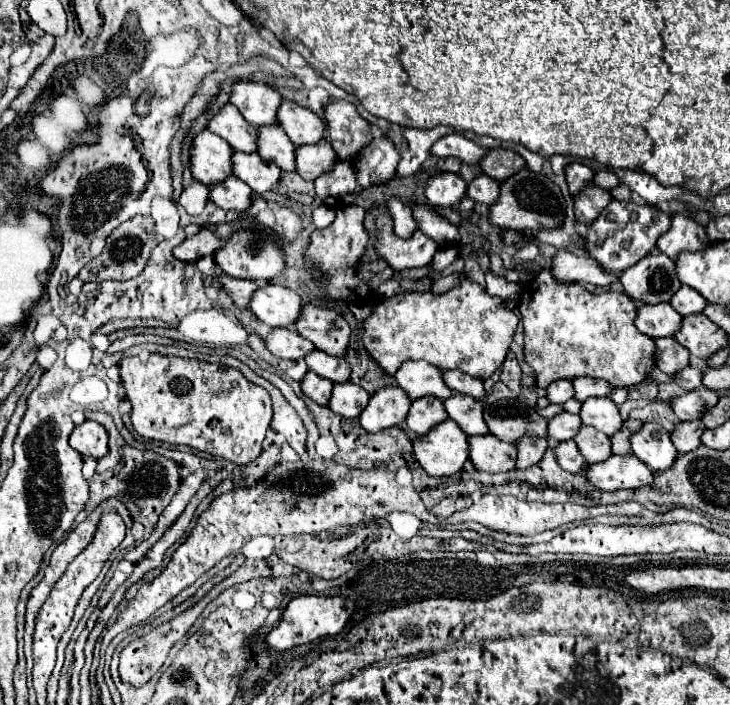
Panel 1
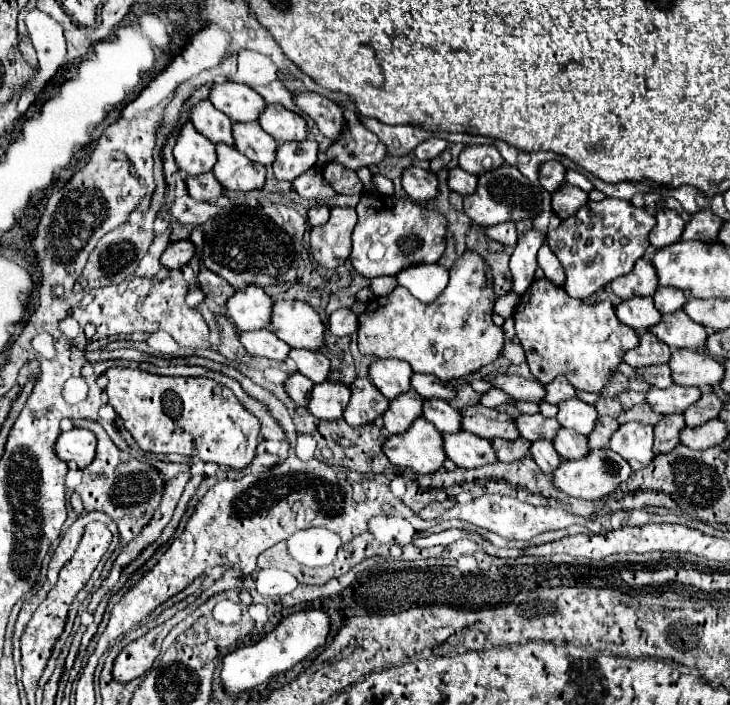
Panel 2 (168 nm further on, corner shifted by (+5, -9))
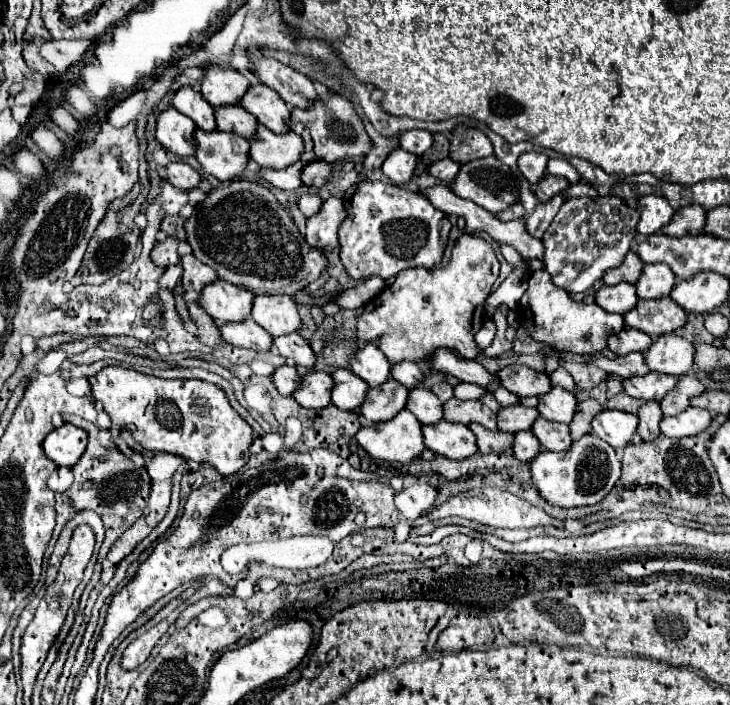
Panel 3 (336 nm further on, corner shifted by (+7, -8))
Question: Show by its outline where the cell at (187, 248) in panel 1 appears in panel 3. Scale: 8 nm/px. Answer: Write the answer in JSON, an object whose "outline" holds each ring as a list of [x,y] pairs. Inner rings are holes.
{"outline":[[[166,238],[164,242],[158,242],[152,250],[152,262],[156,266],[172,266],[172,264],[178,264],[180,262],[180,256],[178,256],[178,240],[176,238]]]}

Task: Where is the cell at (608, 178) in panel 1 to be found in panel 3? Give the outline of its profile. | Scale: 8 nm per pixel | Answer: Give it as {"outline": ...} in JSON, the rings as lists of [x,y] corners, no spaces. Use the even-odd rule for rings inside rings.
{"outline":[[[550,158],[548,160],[548,174],[558,176],[558,178],[566,178],[570,184],[580,182],[580,178],[582,178],[578,174],[578,170],[568,160],[564,160],[564,158]]]}

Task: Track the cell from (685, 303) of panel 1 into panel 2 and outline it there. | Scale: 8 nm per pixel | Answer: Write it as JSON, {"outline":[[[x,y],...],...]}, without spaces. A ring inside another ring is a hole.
{"outline":[[[658,285],[656,293],[654,293],[654,303],[660,313],[674,313],[674,311],[682,309],[682,305],[686,303],[686,295],[674,287]]]}

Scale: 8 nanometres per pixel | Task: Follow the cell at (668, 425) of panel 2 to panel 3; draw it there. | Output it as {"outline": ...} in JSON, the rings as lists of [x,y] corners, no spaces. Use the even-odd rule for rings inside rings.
{"outline":[[[646,402],[640,410],[638,410],[638,418],[640,418],[640,426],[638,426],[638,434],[642,436],[642,440],[646,442],[654,442],[660,434],[660,418],[662,410],[658,402]]]}

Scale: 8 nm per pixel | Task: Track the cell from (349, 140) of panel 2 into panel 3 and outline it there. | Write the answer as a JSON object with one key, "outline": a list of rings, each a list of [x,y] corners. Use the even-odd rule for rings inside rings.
{"outline":[[[322,94],[320,100],[308,110],[294,110],[294,122],[304,122],[310,128],[316,156],[324,162],[344,162],[354,156],[366,156],[372,150],[372,140],[364,130],[364,124],[354,110],[352,102],[340,94]]]}

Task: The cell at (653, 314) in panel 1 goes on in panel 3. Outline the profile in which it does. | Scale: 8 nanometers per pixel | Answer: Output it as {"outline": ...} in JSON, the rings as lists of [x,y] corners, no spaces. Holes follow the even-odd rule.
{"outline":[[[626,282],[616,286],[602,286],[596,292],[596,304],[602,306],[606,312],[626,314],[628,310],[632,310],[632,306],[636,306],[636,302],[638,302],[636,286]]]}

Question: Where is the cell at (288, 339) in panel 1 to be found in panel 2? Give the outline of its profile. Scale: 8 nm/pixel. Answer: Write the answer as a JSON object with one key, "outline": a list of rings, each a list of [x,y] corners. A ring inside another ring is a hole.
{"outline":[[[268,329],[240,333],[240,343],[250,355],[268,357],[274,361],[284,361],[290,353],[290,347],[286,343],[282,343],[278,337],[274,337],[272,331],[268,331]]]}

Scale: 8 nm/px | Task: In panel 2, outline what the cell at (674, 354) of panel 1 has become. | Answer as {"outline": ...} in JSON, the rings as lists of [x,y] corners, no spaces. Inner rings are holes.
{"outline":[[[650,333],[640,335],[640,345],[624,353],[624,361],[632,367],[668,363],[668,359],[670,359],[670,349],[666,347],[666,343],[662,343],[656,335]]]}

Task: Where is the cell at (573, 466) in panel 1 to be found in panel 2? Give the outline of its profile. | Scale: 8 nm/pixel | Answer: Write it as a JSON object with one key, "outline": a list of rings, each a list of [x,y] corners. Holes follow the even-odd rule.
{"outline":[[[548,439],[532,441],[532,445],[530,445],[530,455],[532,455],[534,463],[536,463],[546,475],[550,475],[550,471],[554,471],[554,467],[558,467],[558,463],[560,463],[558,453],[554,451],[552,441],[548,441]]]}

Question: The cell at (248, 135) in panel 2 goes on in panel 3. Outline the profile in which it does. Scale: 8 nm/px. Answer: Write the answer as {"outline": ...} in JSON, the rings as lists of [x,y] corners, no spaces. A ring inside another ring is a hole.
{"outline":[[[242,106],[216,108],[216,126],[222,132],[234,132],[246,140],[252,140],[258,130],[258,120]]]}

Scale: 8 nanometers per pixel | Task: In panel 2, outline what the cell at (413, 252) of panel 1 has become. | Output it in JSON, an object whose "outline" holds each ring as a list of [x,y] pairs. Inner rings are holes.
{"outline":[[[362,191],[356,205],[358,223],[352,233],[350,263],[356,273],[372,279],[380,275],[398,275],[412,265],[438,263],[446,249],[448,221],[436,209],[426,209],[412,199],[382,195],[378,191]]]}

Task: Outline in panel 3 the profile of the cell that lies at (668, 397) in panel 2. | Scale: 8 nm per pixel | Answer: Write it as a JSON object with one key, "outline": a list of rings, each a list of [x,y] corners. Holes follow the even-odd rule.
{"outline":[[[646,374],[646,376],[636,376],[636,378],[628,378],[624,380],[624,390],[626,394],[630,394],[632,398],[650,402],[656,400],[660,402],[660,398],[664,398],[664,394],[676,390],[676,382],[678,378],[672,378],[668,374]]]}

